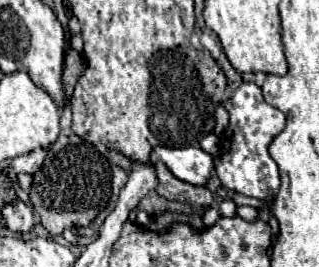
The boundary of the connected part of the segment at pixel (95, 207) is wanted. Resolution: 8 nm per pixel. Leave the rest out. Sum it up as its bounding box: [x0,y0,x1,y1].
[31,49,111,235]

